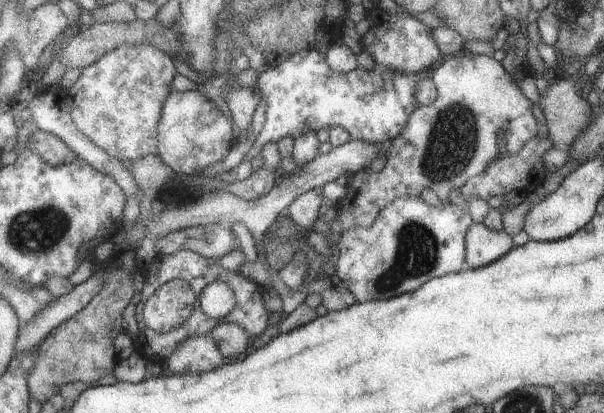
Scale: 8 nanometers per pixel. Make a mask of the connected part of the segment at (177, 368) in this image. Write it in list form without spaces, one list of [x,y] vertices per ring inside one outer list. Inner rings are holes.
[[[211,332],[205,335],[195,333],[182,345],[176,345],[175,351],[167,358],[167,367],[173,374],[206,373],[228,361]]]

